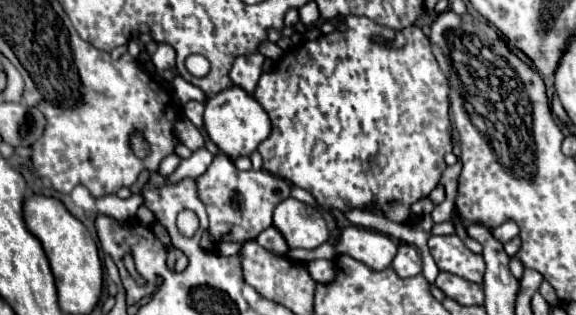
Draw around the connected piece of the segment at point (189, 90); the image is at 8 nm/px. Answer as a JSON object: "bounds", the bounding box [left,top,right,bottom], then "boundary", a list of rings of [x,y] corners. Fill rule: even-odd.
{"bounds":[173,75,205,105],"boundary":[[[179,75],[173,79],[173,87],[175,87],[175,97],[177,97],[177,101],[179,101],[181,105],[185,105],[185,103],[191,101],[191,99],[205,103],[205,93],[203,93],[199,87],[195,87],[195,85],[187,83],[185,79],[181,79]]]}

